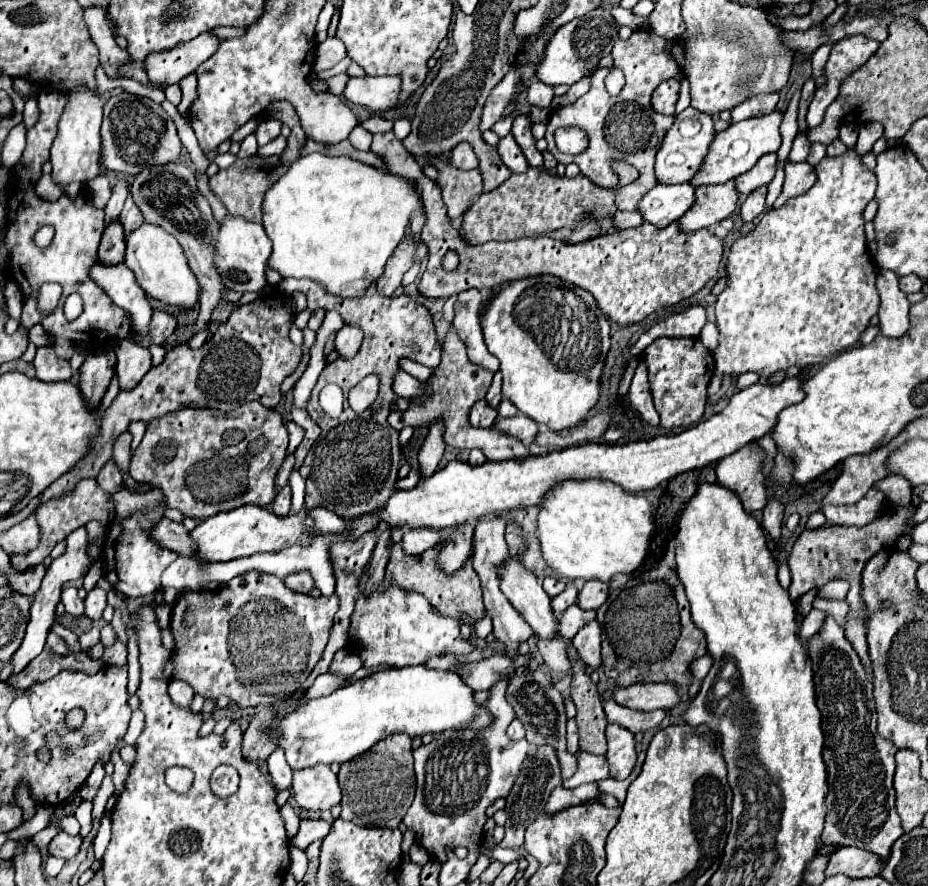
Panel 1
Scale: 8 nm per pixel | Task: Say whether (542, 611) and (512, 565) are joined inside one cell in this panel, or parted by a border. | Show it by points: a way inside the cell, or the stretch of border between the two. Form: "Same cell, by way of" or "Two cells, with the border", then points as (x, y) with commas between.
Same cell, by way of (526, 588)

